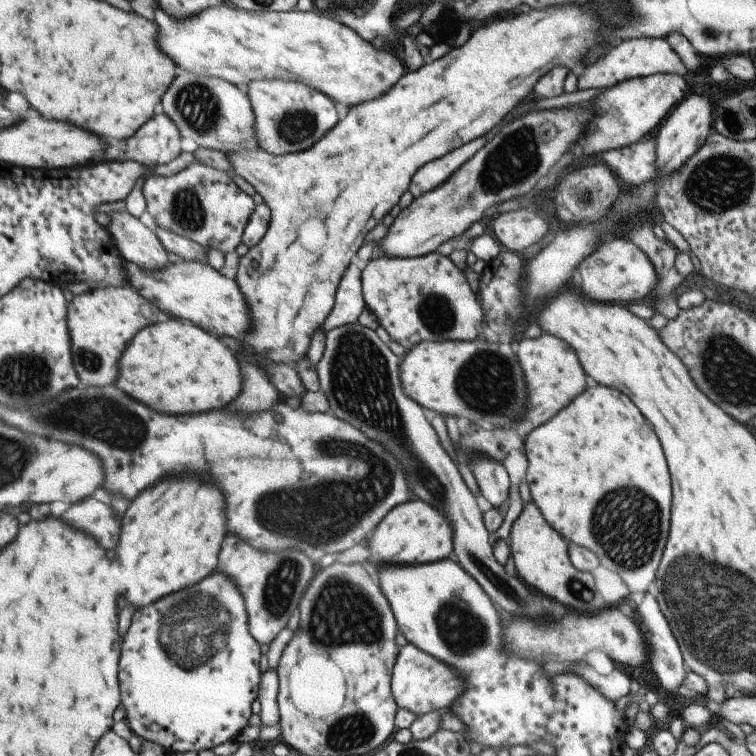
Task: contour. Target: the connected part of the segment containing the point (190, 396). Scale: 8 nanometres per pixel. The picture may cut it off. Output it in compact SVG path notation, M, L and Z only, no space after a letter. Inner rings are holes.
M173 317L138 330L119 355L117 364L115 386L155 412L199 414L211 408L223 408L241 388L237 360L221 339L188 320Z

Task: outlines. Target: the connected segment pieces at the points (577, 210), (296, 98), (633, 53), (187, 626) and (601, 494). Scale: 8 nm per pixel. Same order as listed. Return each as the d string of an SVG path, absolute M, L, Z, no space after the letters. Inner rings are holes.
M585 164L563 175L554 187L554 203L559 220L565 222L596 223L606 216L611 206L618 199L619 186L615 175L606 164Z
M263 79L251 81L244 87L253 114L258 146L274 155L298 153L313 146L329 128L337 124L333 101L303 83Z
M638 38L621 41L615 48L612 48L603 58L591 63L587 70L581 74L575 74L577 90L586 88L612 87L625 79L643 78L657 73L671 73L677 76L687 74L684 62L675 54L674 50L662 38Z
M217 568L198 583L135 610L121 642L117 670L121 706L130 732L143 741L159 745L166 754L197 753L227 740L235 741L252 714L251 702L258 693L259 645L248 629L243 595L235 581Z
M599 384L585 388L567 408L530 430L523 443L527 459L524 479L544 521L567 544L585 546L599 558L601 566L617 572L630 594L650 591L667 538L671 490L661 446L631 400Z

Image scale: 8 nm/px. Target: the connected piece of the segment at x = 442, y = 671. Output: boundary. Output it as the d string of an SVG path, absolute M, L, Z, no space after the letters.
M407 643L398 650L391 669L390 689L395 704L399 708L410 710L418 717L451 707L454 700L464 691L464 680L448 664L424 653L414 644Z

